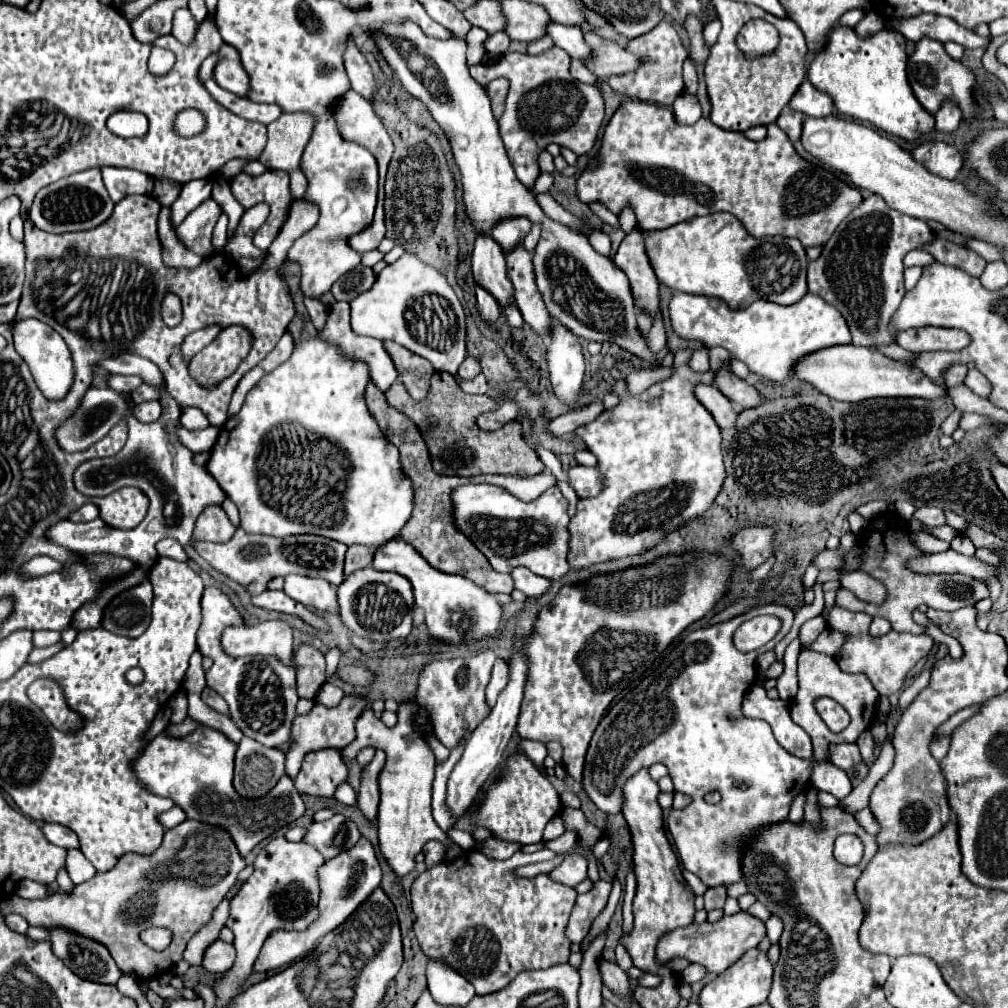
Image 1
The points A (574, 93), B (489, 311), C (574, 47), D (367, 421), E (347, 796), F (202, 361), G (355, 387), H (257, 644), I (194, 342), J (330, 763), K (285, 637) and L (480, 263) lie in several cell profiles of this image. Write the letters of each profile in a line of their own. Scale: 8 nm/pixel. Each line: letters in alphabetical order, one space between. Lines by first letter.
A
B
C
D G
E
F
H K
I
J
L

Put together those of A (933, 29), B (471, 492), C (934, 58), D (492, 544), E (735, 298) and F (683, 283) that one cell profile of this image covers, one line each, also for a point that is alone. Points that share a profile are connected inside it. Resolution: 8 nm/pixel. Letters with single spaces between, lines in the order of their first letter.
A
B D
C
E F

